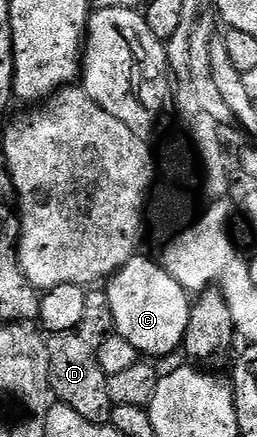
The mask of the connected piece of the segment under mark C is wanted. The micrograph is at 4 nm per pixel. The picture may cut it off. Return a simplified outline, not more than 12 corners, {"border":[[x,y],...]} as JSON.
{"border":[[137,254],[106,284],[115,335],[137,353],[183,345],[189,293]]}

